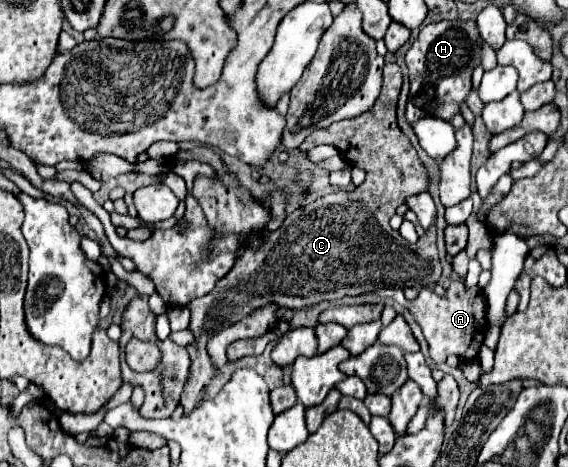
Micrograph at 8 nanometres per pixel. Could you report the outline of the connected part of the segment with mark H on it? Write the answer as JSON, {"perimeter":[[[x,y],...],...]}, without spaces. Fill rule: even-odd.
{"perimeter":[[[441,20],[423,26],[417,40],[405,54],[405,62],[411,78],[411,92],[407,102],[407,122],[415,124],[421,118],[433,116],[451,120],[461,114],[461,104],[467,100],[471,76],[475,66],[481,64],[481,34],[475,20]],[[451,72],[451,74],[443,74]]]}

